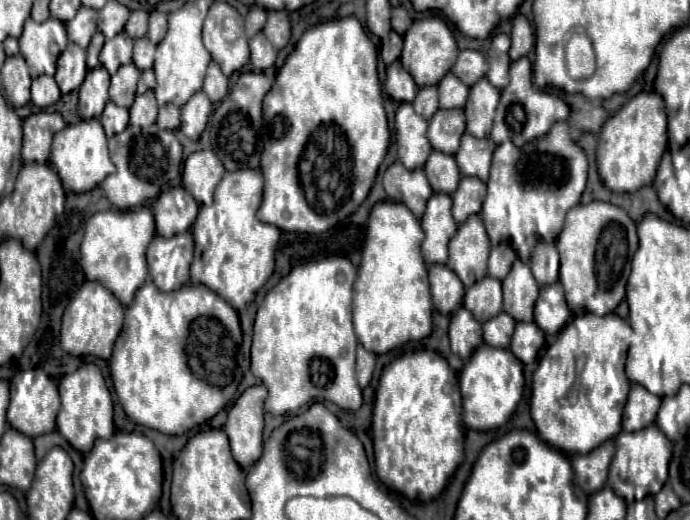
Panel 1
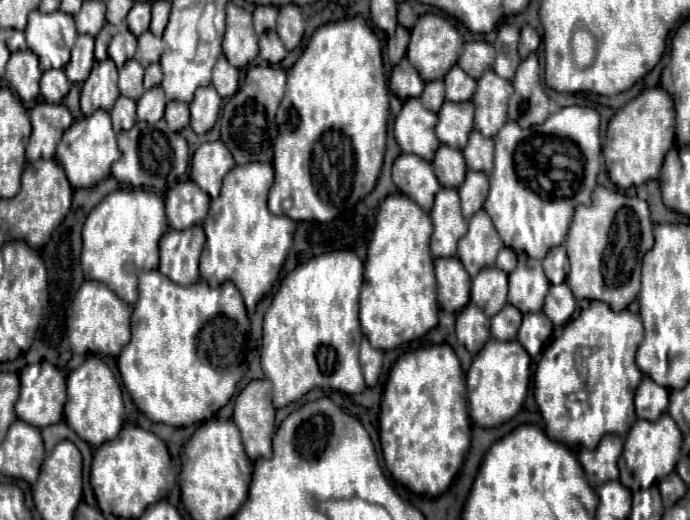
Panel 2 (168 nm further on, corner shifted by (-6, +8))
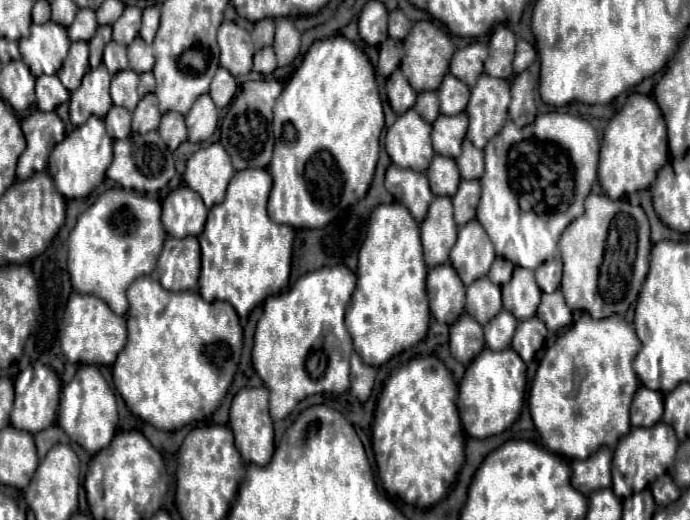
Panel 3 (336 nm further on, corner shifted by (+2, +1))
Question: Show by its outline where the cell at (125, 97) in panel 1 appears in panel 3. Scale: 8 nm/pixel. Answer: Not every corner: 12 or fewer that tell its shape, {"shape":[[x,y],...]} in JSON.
{"shape":[[118,71],[110,87],[114,105],[136,109],[138,73]]}

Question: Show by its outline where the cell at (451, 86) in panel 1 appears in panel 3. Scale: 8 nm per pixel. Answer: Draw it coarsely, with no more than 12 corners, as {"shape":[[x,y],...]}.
{"shape":[[448,73],[438,89],[440,113],[466,109],[470,89]]}

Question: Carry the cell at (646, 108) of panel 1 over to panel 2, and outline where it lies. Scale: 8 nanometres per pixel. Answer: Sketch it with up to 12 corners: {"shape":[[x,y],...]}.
{"shape":[[648,88],[610,120],[604,164],[618,188],[656,180],[674,104]]}

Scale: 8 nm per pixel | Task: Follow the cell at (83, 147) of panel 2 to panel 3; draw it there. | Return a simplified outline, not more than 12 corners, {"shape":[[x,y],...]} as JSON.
{"shape":[[90,117],[50,153],[48,173],[66,199],[104,181],[112,143]]}

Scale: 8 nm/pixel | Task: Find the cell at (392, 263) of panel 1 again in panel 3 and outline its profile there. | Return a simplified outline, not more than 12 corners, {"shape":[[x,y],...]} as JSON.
{"shape":[[378,205],[346,329],[380,367],[426,337],[416,219]]}

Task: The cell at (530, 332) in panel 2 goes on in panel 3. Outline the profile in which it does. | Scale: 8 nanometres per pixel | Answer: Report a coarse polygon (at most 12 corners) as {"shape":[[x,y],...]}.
{"shape":[[520,321],[512,349],[526,363],[544,347],[546,325]]}

